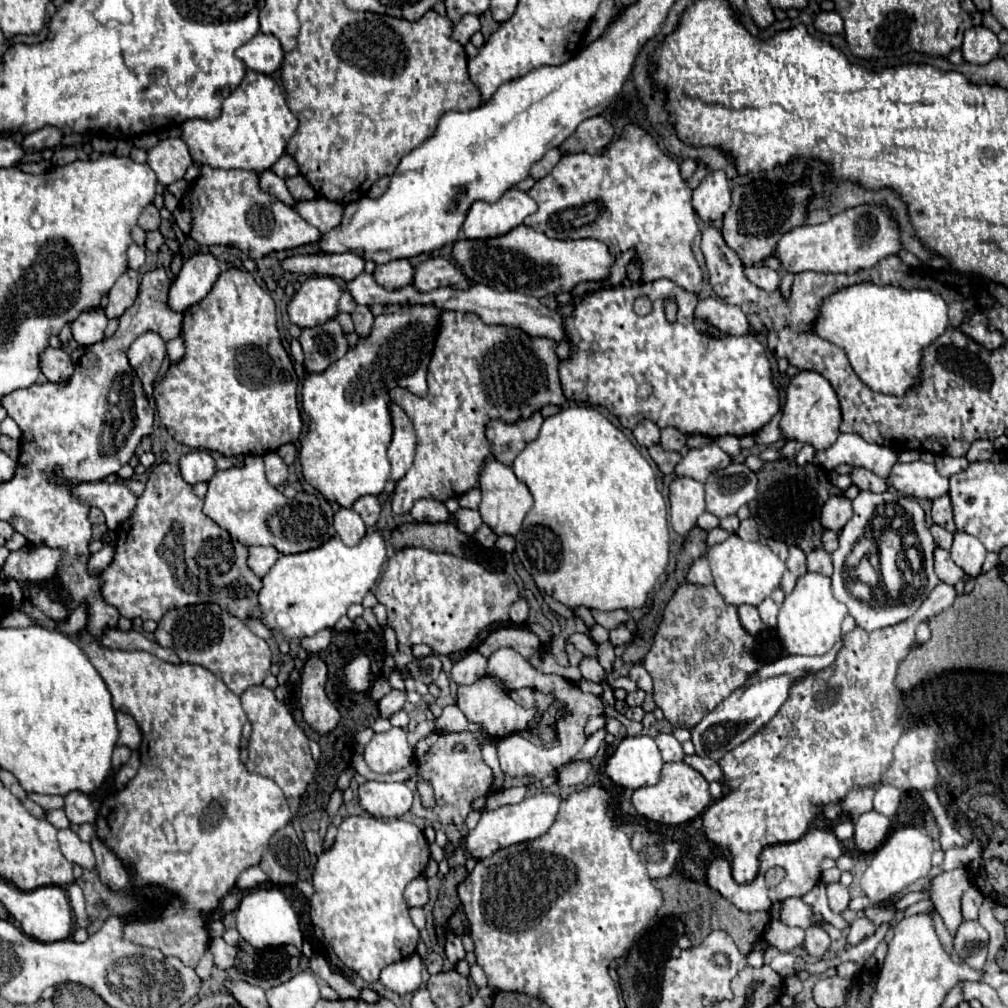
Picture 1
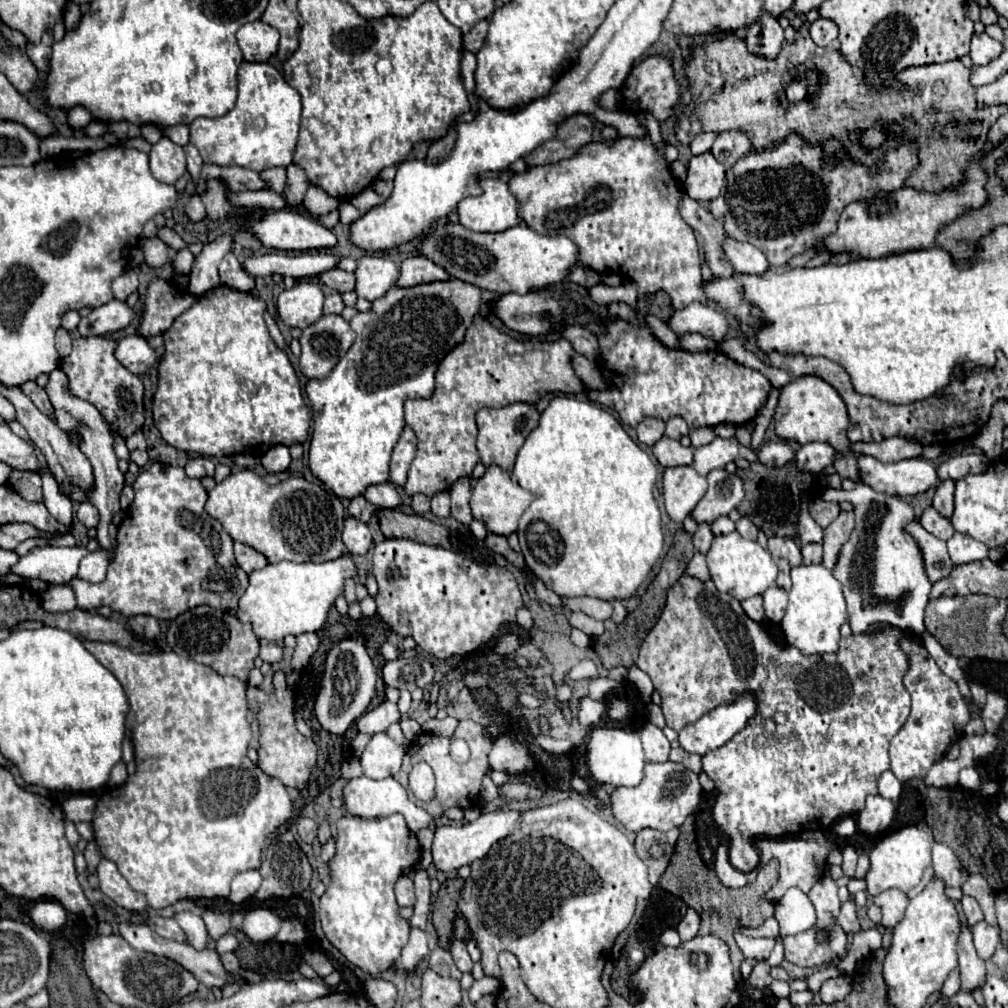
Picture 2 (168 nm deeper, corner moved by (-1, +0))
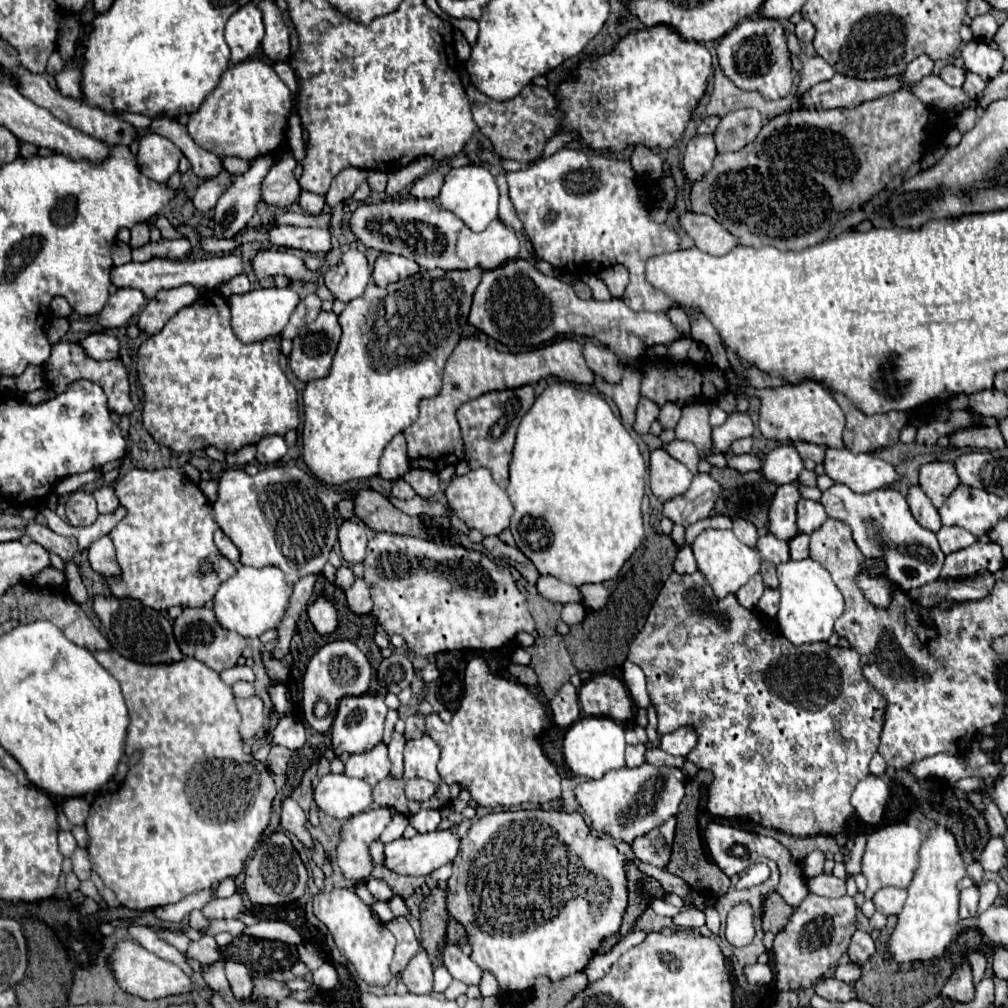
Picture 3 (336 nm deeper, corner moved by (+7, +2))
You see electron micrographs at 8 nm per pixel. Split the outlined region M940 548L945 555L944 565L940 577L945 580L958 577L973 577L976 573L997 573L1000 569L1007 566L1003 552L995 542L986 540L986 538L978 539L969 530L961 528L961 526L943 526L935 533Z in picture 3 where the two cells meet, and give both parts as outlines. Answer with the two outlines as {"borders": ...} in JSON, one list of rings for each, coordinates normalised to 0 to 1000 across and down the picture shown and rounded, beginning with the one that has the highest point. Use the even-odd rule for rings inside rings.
{"borders":[[[[936,522],[928,529],[937,551],[948,548],[970,538],[970,533],[953,522]]],[[[971,535],[970,538],[938,551],[933,572],[938,575],[950,572],[965,572],[968,568],[989,568],[998,563],[995,548],[987,538]]]]}

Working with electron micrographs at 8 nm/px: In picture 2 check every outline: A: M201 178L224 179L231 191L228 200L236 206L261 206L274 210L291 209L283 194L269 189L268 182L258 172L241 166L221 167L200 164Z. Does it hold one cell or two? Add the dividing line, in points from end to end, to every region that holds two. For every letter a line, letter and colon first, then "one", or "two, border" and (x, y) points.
A: two, border (268, 189), (249, 190), (231, 191)

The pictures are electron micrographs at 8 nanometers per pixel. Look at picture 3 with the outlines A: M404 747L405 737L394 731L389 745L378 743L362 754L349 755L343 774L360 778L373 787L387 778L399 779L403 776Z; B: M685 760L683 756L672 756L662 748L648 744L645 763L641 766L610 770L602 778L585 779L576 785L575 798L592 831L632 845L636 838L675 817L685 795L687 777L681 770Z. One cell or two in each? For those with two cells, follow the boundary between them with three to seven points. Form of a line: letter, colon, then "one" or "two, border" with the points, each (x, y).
A: two, border (387, 745), (388, 758), (390, 760), (390, 777)
B: two, border (645, 763), (675, 766), (680, 769)

